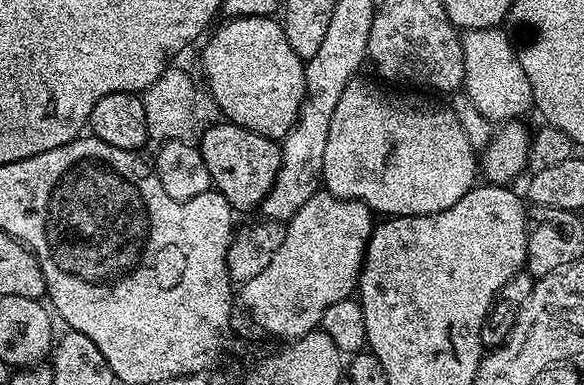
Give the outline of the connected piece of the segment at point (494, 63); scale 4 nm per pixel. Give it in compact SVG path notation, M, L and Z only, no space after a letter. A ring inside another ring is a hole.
M489 27L462 31L460 35L464 57L462 87L471 105L494 125L521 120L522 114L534 107L532 85L528 85L524 65L520 65L515 40L504 32L502 27Z

